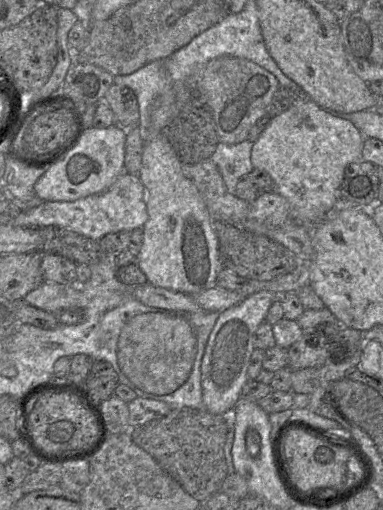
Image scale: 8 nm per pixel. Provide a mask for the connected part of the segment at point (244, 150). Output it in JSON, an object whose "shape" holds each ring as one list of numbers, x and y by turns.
{"shape":[[244,140,238,144,219,142,210,159,217,165,229,193,236,193,236,186,241,176,254,170,251,162,253,143]]}

